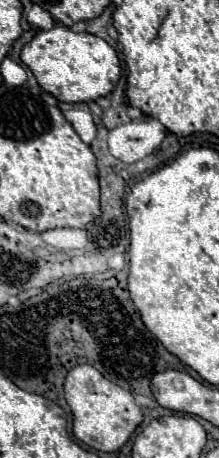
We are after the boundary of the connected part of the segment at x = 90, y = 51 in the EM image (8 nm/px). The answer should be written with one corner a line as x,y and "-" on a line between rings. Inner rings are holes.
64,25
38,31
34,39
22,47
20,59
34,73
38,85
64,103
96,101
108,95
120,79
120,59
104,39
90,33
74,33

